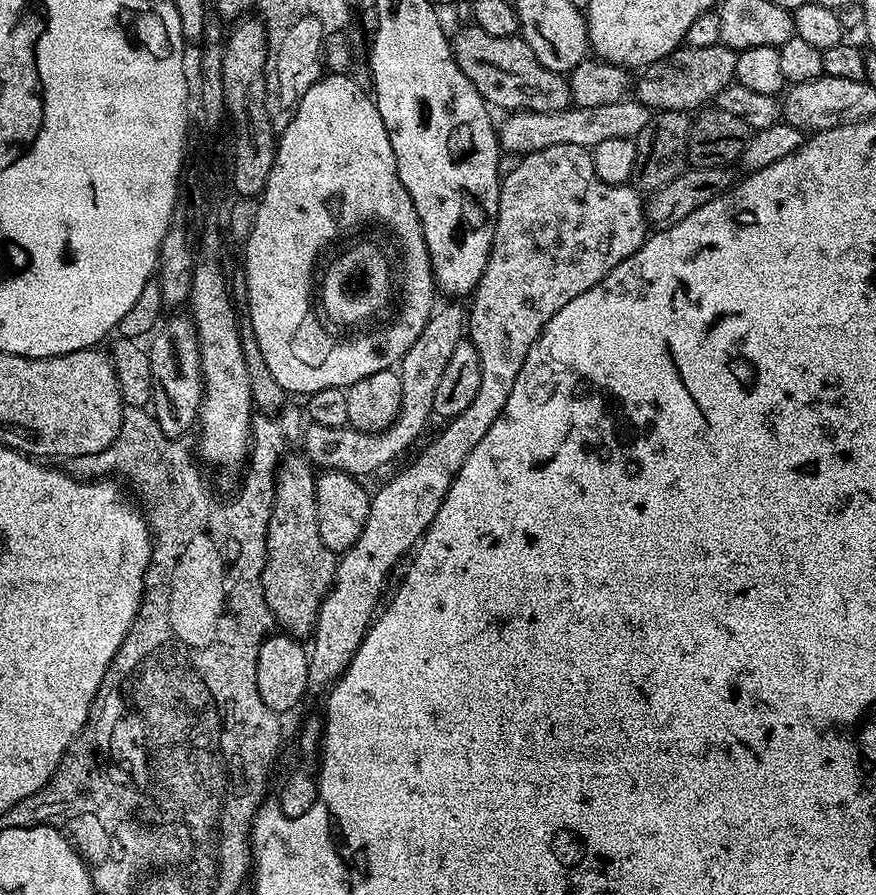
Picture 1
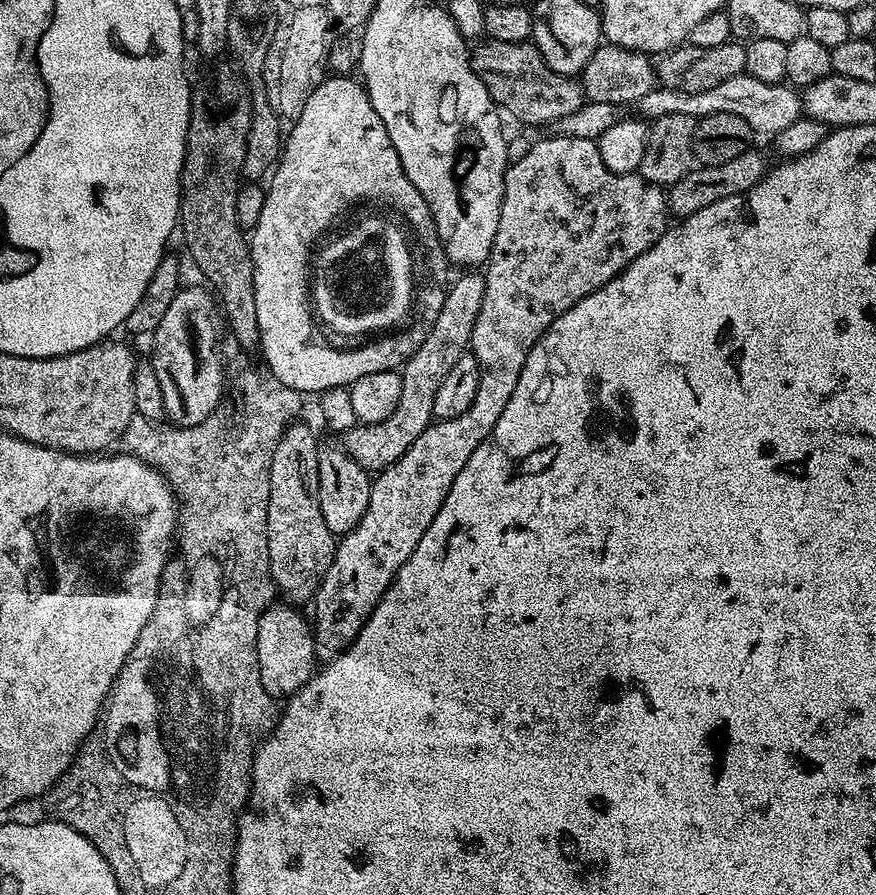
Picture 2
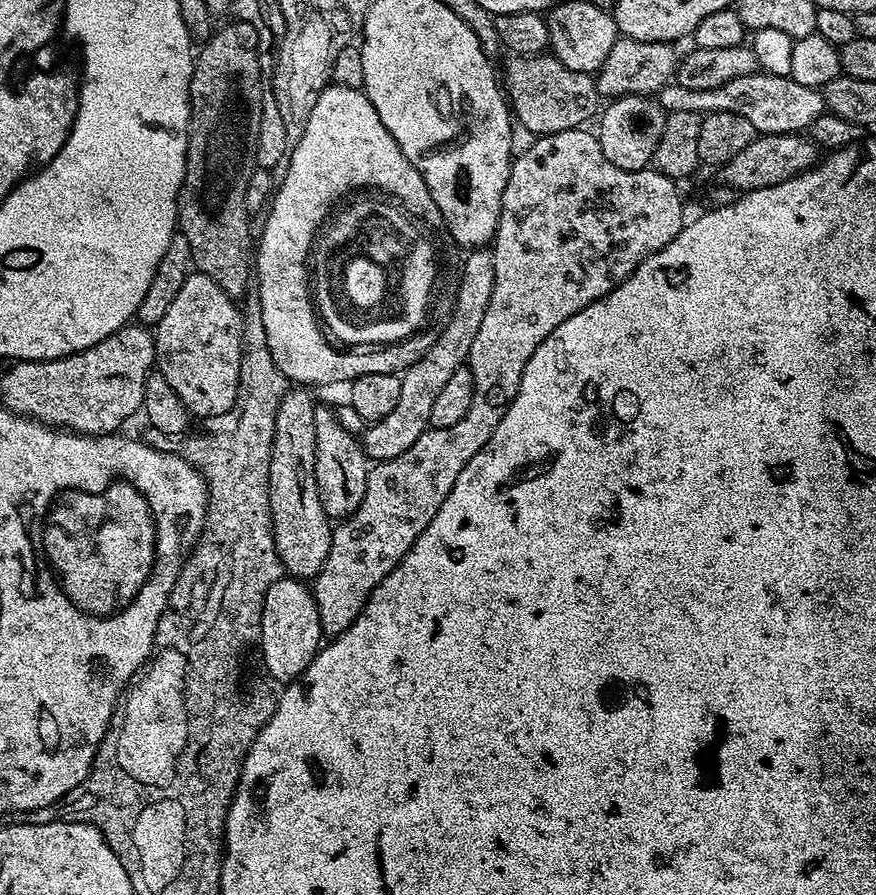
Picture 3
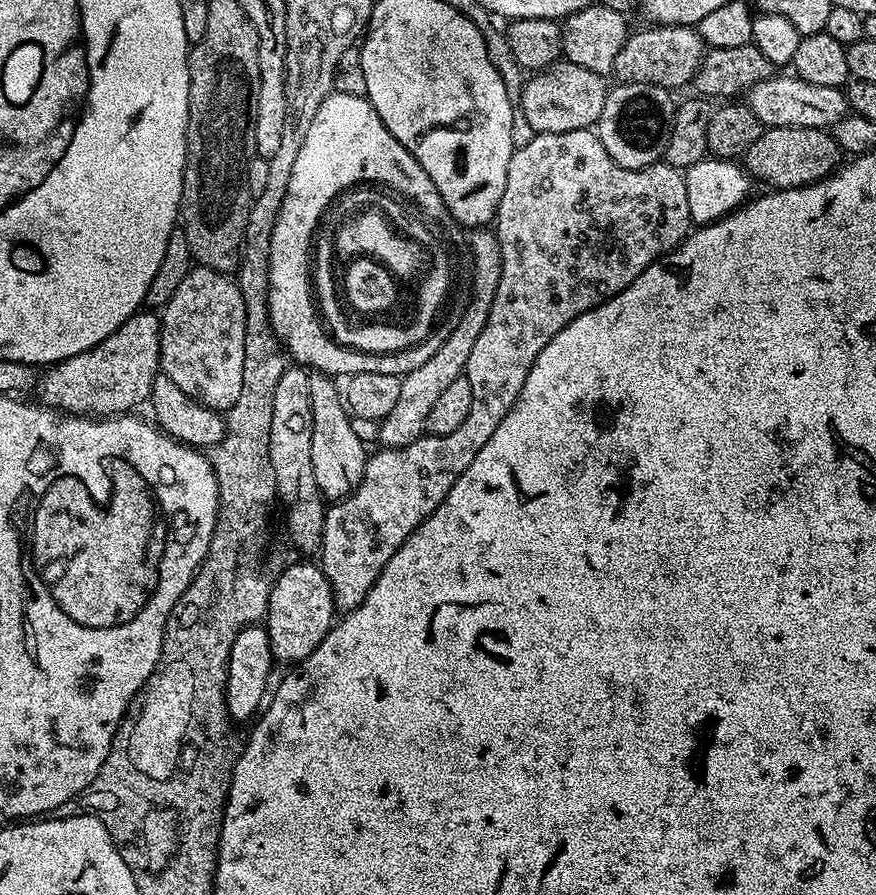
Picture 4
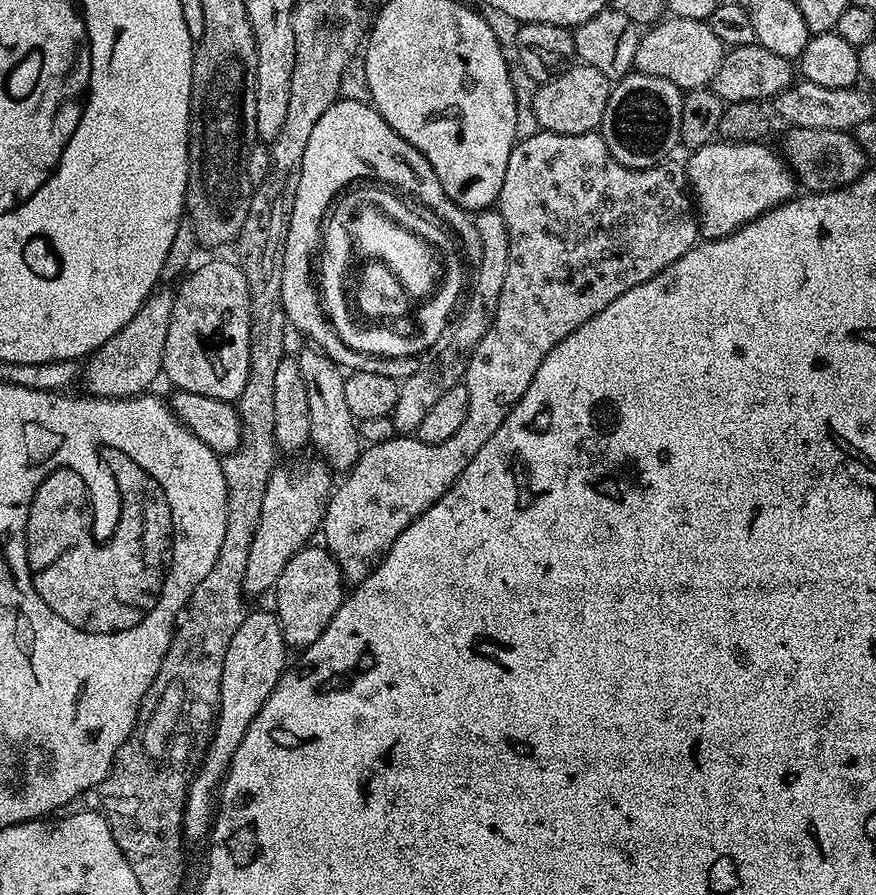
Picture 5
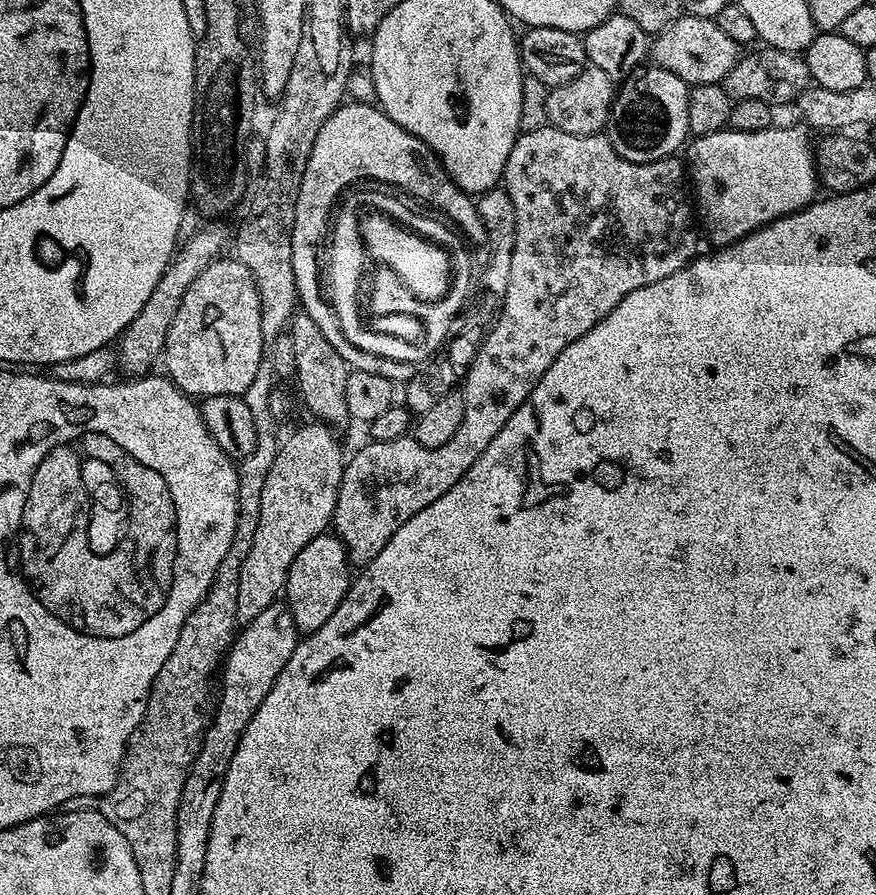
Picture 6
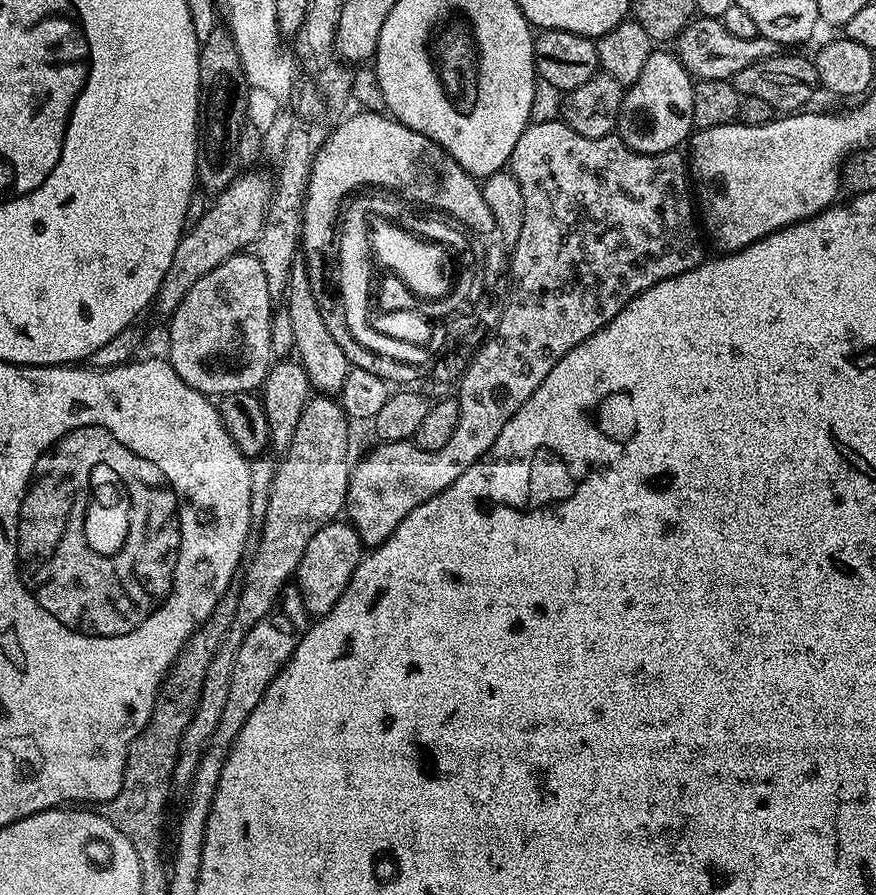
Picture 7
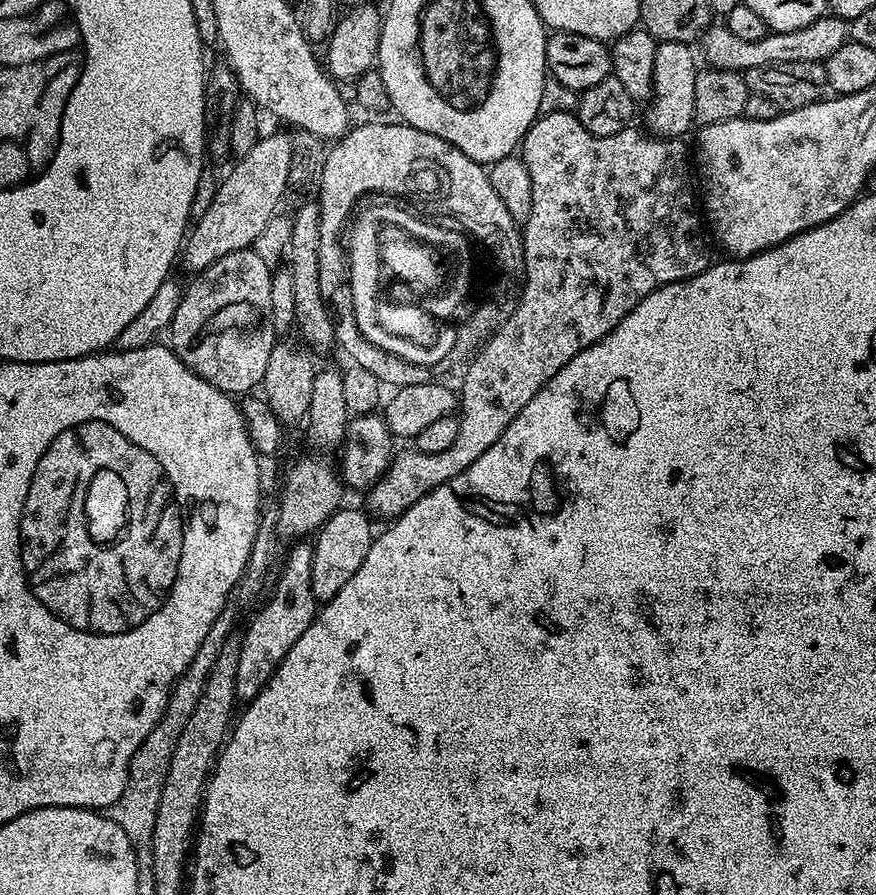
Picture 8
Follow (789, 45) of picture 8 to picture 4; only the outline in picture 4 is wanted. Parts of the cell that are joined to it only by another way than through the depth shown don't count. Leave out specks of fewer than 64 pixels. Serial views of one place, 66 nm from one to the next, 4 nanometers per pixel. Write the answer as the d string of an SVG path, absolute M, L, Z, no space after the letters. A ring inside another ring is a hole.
M689 25L648 26L646 30L633 31L615 59L613 73L619 81L630 84L660 85L669 90L695 79L704 61L704 39Z

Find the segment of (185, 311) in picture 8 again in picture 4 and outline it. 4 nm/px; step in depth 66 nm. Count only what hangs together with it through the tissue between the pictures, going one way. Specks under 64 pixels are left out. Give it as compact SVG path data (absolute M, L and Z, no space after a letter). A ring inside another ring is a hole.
M193 266L186 274L174 298L164 305L160 316L160 372L178 386L192 400L224 414L238 402L242 394L242 362L246 342L246 306L242 302L242 290L229 273L213 268Z

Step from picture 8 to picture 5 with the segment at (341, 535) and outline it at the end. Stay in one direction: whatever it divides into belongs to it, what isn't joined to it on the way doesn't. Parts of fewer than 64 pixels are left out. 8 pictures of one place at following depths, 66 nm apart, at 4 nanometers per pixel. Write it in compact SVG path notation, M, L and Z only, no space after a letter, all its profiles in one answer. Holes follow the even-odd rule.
M323 546L312 547L300 548L294 558L286 562L286 570L282 570L274 589L274 611L284 642L292 650L303 650L318 642L346 595L346 581L328 549Z

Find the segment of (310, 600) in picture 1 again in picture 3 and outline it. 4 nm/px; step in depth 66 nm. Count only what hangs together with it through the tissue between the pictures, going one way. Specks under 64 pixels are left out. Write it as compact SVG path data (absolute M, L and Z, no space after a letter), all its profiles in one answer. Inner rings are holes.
M292 386L288 393L280 399L278 418L274 422L274 442L270 454L270 514L272 515L273 542L276 543L277 556L283 564L287 575L297 578L314 578L322 570L326 562L326 554L330 554L330 538L334 527L333 521L326 514L320 501L320 491L316 481L314 462L316 461L316 417L317 405L312 404L312 396L307 387Z

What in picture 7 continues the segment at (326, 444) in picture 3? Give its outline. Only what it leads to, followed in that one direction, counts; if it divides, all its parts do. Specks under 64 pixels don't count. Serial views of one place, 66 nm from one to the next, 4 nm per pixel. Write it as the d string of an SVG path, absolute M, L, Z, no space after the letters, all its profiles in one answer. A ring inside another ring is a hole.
M300 258L292 263L290 282L286 293L286 307L290 314L290 322L294 322L294 342L296 343L294 352L298 357L298 363L308 375L311 387L320 394L343 393L344 382L348 378L350 365L346 354L342 354L338 342L334 342L334 337L330 335L326 322L322 322L322 314L318 310L314 290L310 290L308 269L305 268L304 261Z

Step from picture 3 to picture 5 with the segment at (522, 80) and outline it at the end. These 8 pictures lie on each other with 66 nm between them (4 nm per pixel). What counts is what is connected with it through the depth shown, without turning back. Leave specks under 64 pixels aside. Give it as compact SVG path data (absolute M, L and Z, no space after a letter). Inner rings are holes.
M577 63L567 72L547 80L539 85L534 94L534 114L539 127L546 132L558 134L586 134L599 129L602 114L606 114L606 102L612 93L612 84L602 74L602 70L594 70L594 66Z

